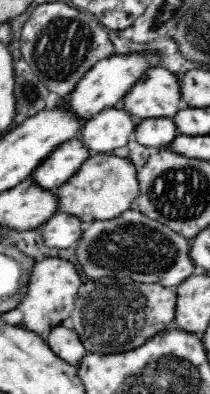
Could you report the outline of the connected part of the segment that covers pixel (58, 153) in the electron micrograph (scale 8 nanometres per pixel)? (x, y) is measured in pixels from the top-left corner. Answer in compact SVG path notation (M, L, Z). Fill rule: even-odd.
M77 138L57 145L45 160L39 163L29 178L41 189L55 191L63 185L73 173L77 173L79 165L91 156L90 150L83 146Z

